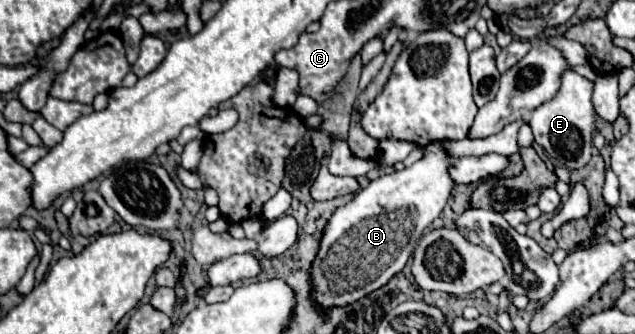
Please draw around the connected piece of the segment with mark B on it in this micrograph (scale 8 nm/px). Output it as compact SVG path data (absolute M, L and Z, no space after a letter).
M435 141L421 147L423 157L417 163L403 171L373 179L353 201L333 213L311 267L311 277L315 281L313 297L323 309L357 301L383 287L399 269L403 269L417 239L445 209L451 189L455 187L447 171L455 159L445 151L445 143L447 141Z

